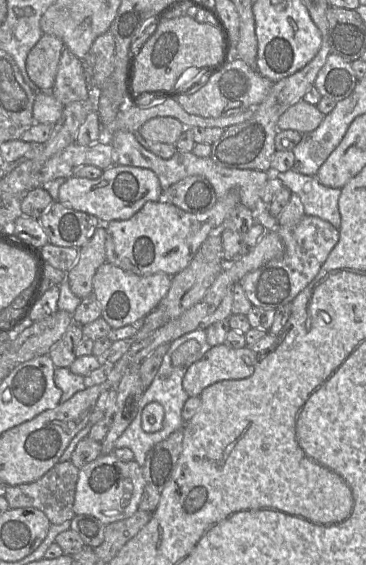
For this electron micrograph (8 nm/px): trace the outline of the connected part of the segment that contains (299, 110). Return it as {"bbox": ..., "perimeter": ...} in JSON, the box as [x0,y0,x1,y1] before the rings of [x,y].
{"bbox":[277,100,324,134],"perimeter":[[[301,100],[280,116],[277,125],[279,130],[295,130],[304,134],[314,131],[324,117],[316,106]]]}

